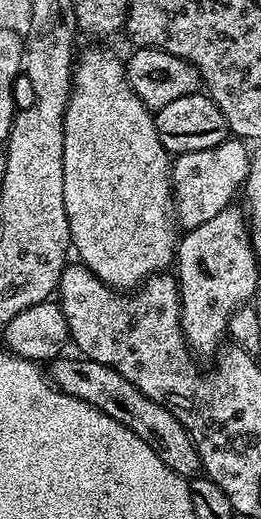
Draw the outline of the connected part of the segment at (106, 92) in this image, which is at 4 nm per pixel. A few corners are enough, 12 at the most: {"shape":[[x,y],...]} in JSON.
{"shape":[[77,56],[64,213],[126,293],[176,259],[171,156],[126,64]]}

